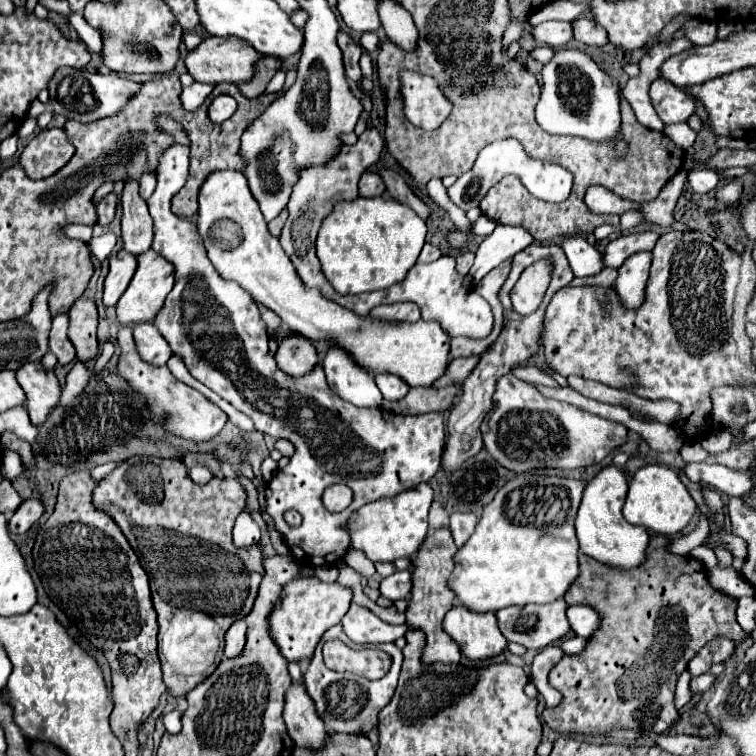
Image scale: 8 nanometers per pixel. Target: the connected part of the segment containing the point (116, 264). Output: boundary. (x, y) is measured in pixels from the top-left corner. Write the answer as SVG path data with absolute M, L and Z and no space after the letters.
M119 251L109 257L109 275L105 279L105 291L103 291L105 307L113 307L119 301L131 277L135 275L135 269L137 269L137 259L131 257L131 253Z

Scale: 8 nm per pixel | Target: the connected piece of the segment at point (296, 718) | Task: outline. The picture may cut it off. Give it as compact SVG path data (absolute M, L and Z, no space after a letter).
M291 683L291 687L287 689L283 719L297 747L321 749L325 745L325 725L317 717L313 699L307 695L303 683Z

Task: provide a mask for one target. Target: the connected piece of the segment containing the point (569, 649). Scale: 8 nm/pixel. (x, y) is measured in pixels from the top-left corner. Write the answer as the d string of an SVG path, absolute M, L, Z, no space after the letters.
M571 637L561 643L561 651L565 655L575 655L575 653L581 653L581 649L585 649L585 643L587 643L587 639L583 639L583 637Z

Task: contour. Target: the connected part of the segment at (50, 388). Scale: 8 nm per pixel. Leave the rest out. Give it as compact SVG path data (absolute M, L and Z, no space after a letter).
M41 361L27 363L17 371L17 379L27 393L27 411L31 423L41 425L61 397L61 385L55 371L43 367Z

